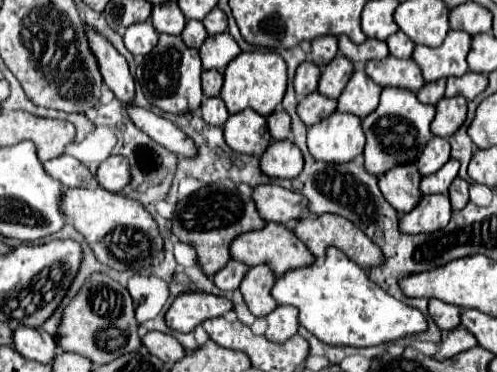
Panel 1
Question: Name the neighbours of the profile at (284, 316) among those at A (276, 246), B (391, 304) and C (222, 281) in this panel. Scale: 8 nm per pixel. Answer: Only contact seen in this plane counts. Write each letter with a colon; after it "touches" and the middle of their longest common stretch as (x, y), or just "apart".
A: apart
B: touches (292, 306)
C: apart

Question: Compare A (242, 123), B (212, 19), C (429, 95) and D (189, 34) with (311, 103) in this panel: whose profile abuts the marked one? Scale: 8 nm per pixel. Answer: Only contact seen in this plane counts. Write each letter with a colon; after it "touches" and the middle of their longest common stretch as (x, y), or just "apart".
A: apart
B: apart
C: apart
D: apart

